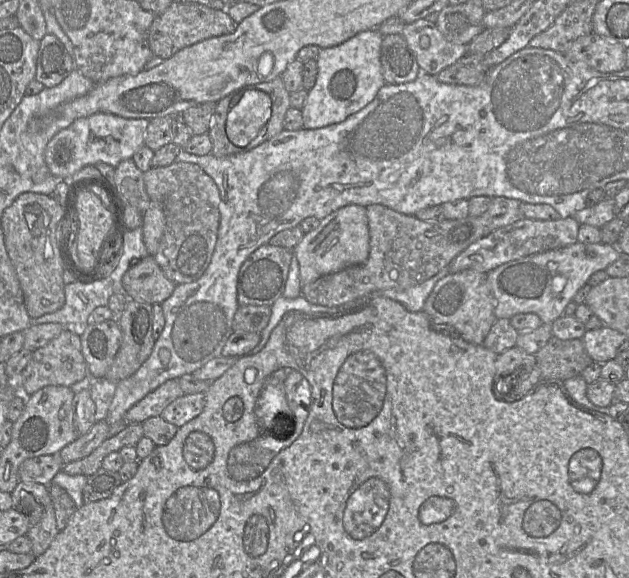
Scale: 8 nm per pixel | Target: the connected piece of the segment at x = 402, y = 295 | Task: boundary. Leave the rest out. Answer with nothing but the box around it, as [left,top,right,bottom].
[373,269,450,312]

